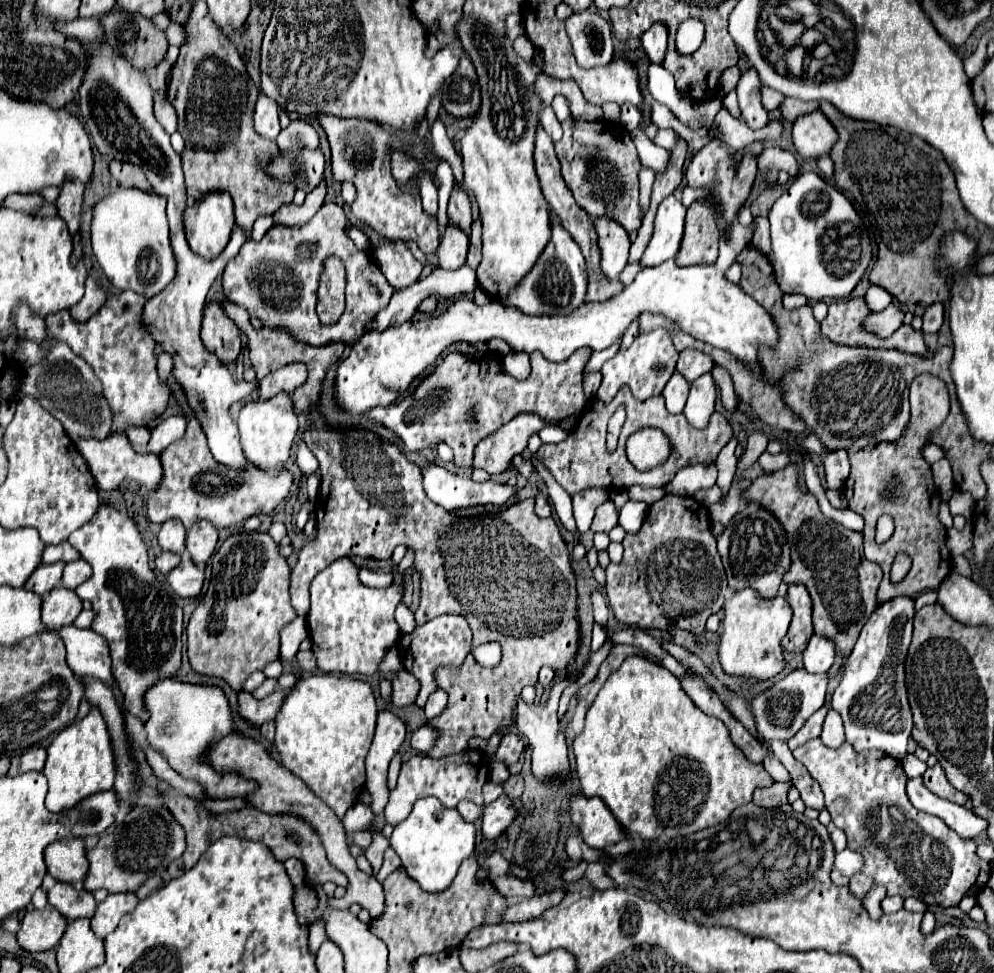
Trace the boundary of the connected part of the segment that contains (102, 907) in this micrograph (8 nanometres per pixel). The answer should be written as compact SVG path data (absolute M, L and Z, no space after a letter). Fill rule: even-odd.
M134 893L108 895L106 901L98 903L96 915L90 921L94 935L100 939L106 939L106 935L110 935L118 927L118 921L136 907L136 903L138 899Z

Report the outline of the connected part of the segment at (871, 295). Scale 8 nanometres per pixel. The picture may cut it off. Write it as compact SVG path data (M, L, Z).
M870 285L870 287L868 287L864 299L866 299L866 303L868 303L868 311L870 311L870 313L880 313L880 311L884 311L884 309L894 301L892 295L890 295L886 289L880 289L880 287L876 287L876 285Z

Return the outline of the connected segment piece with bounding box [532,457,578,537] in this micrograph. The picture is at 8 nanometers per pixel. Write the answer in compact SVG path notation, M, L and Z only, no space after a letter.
M532 457L532 465L534 469L538 471L538 475L544 479L546 487L548 487L548 497L550 497L550 503L552 503L552 509L556 513L556 517L560 519L560 523L564 525L564 529L568 529L574 537L576 537L576 521L574 521L574 515L572 515L572 501L570 501L570 495L564 491L564 487L560 487L556 483L556 479L552 477L552 473L536 459Z

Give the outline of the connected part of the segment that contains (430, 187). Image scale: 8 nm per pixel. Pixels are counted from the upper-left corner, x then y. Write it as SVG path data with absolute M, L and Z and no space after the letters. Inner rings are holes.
M420 173L418 179L420 179L420 193L422 193L424 213L436 217L436 211L438 211L438 189L432 183L432 177L428 173Z

